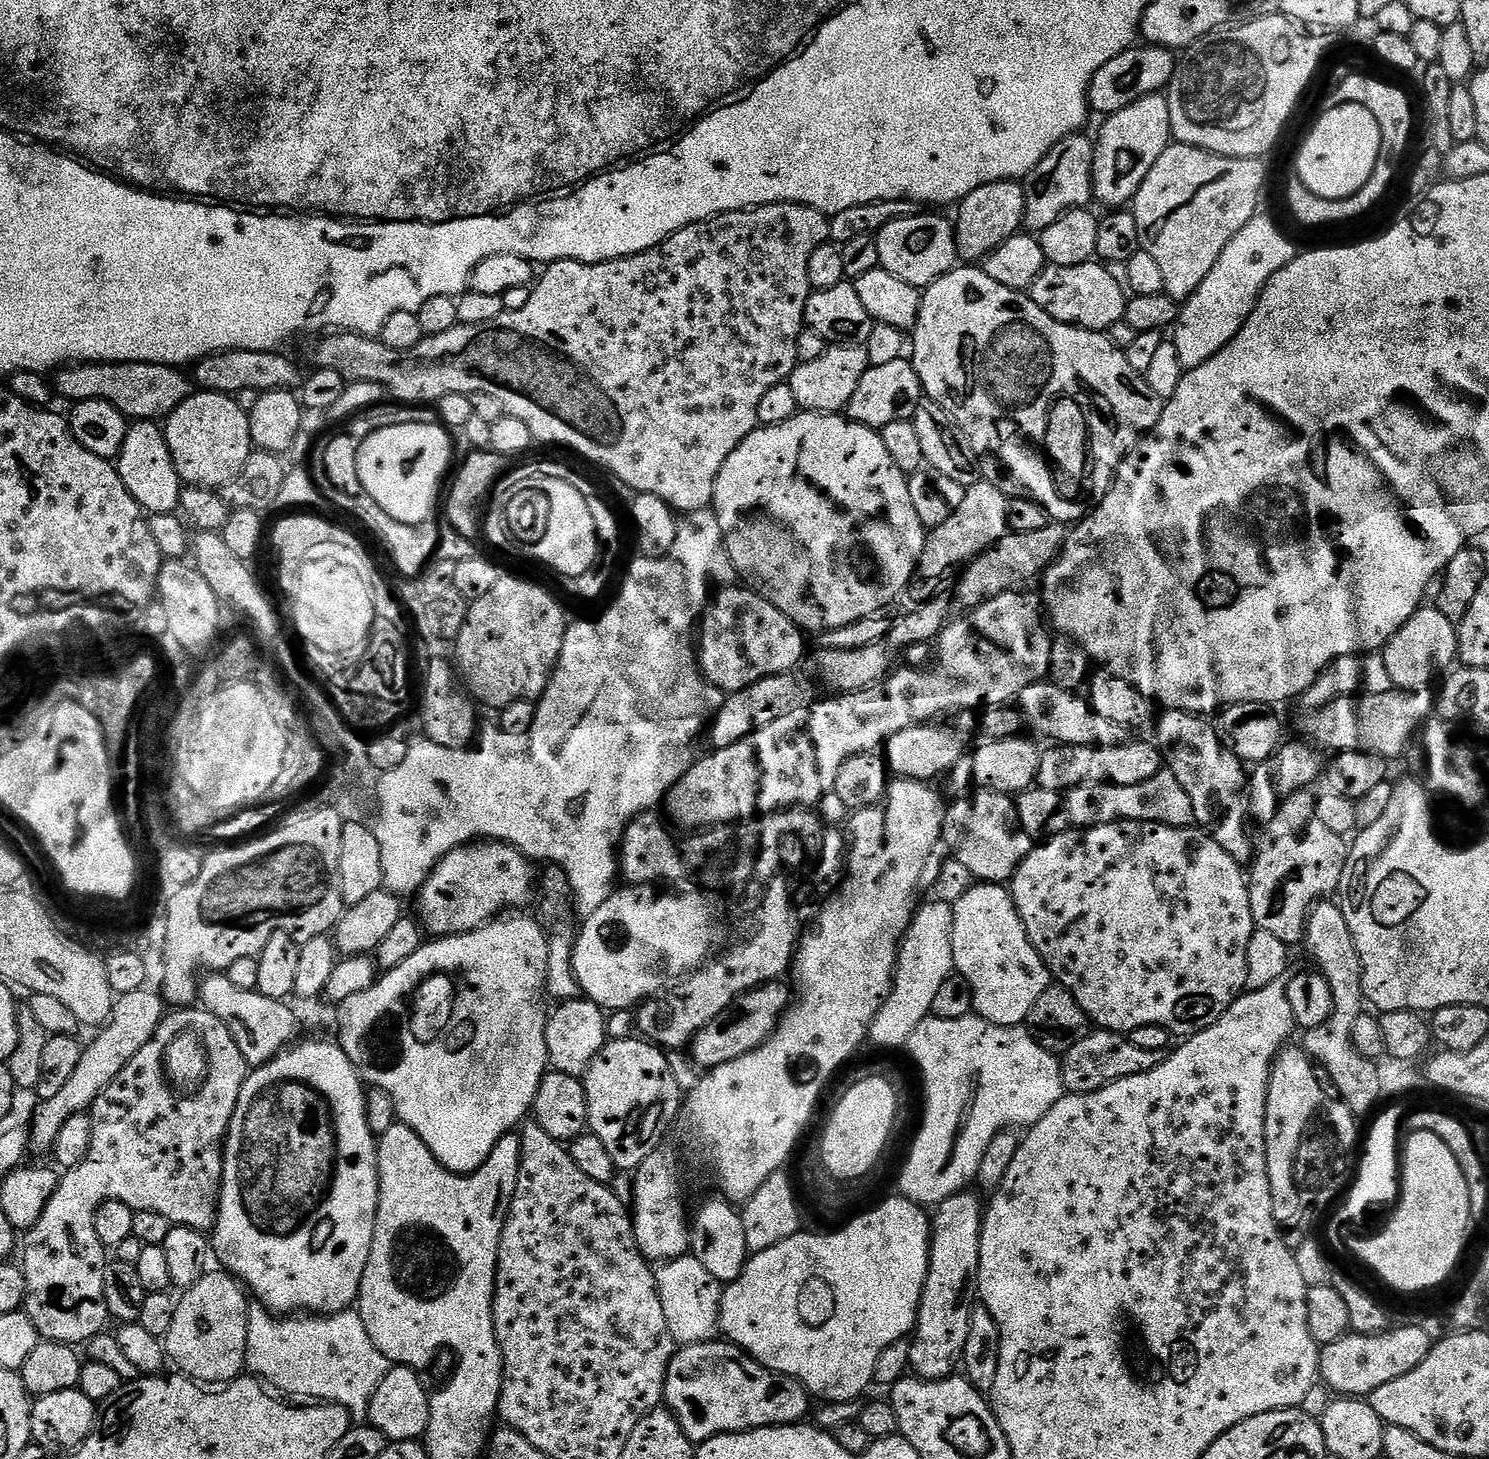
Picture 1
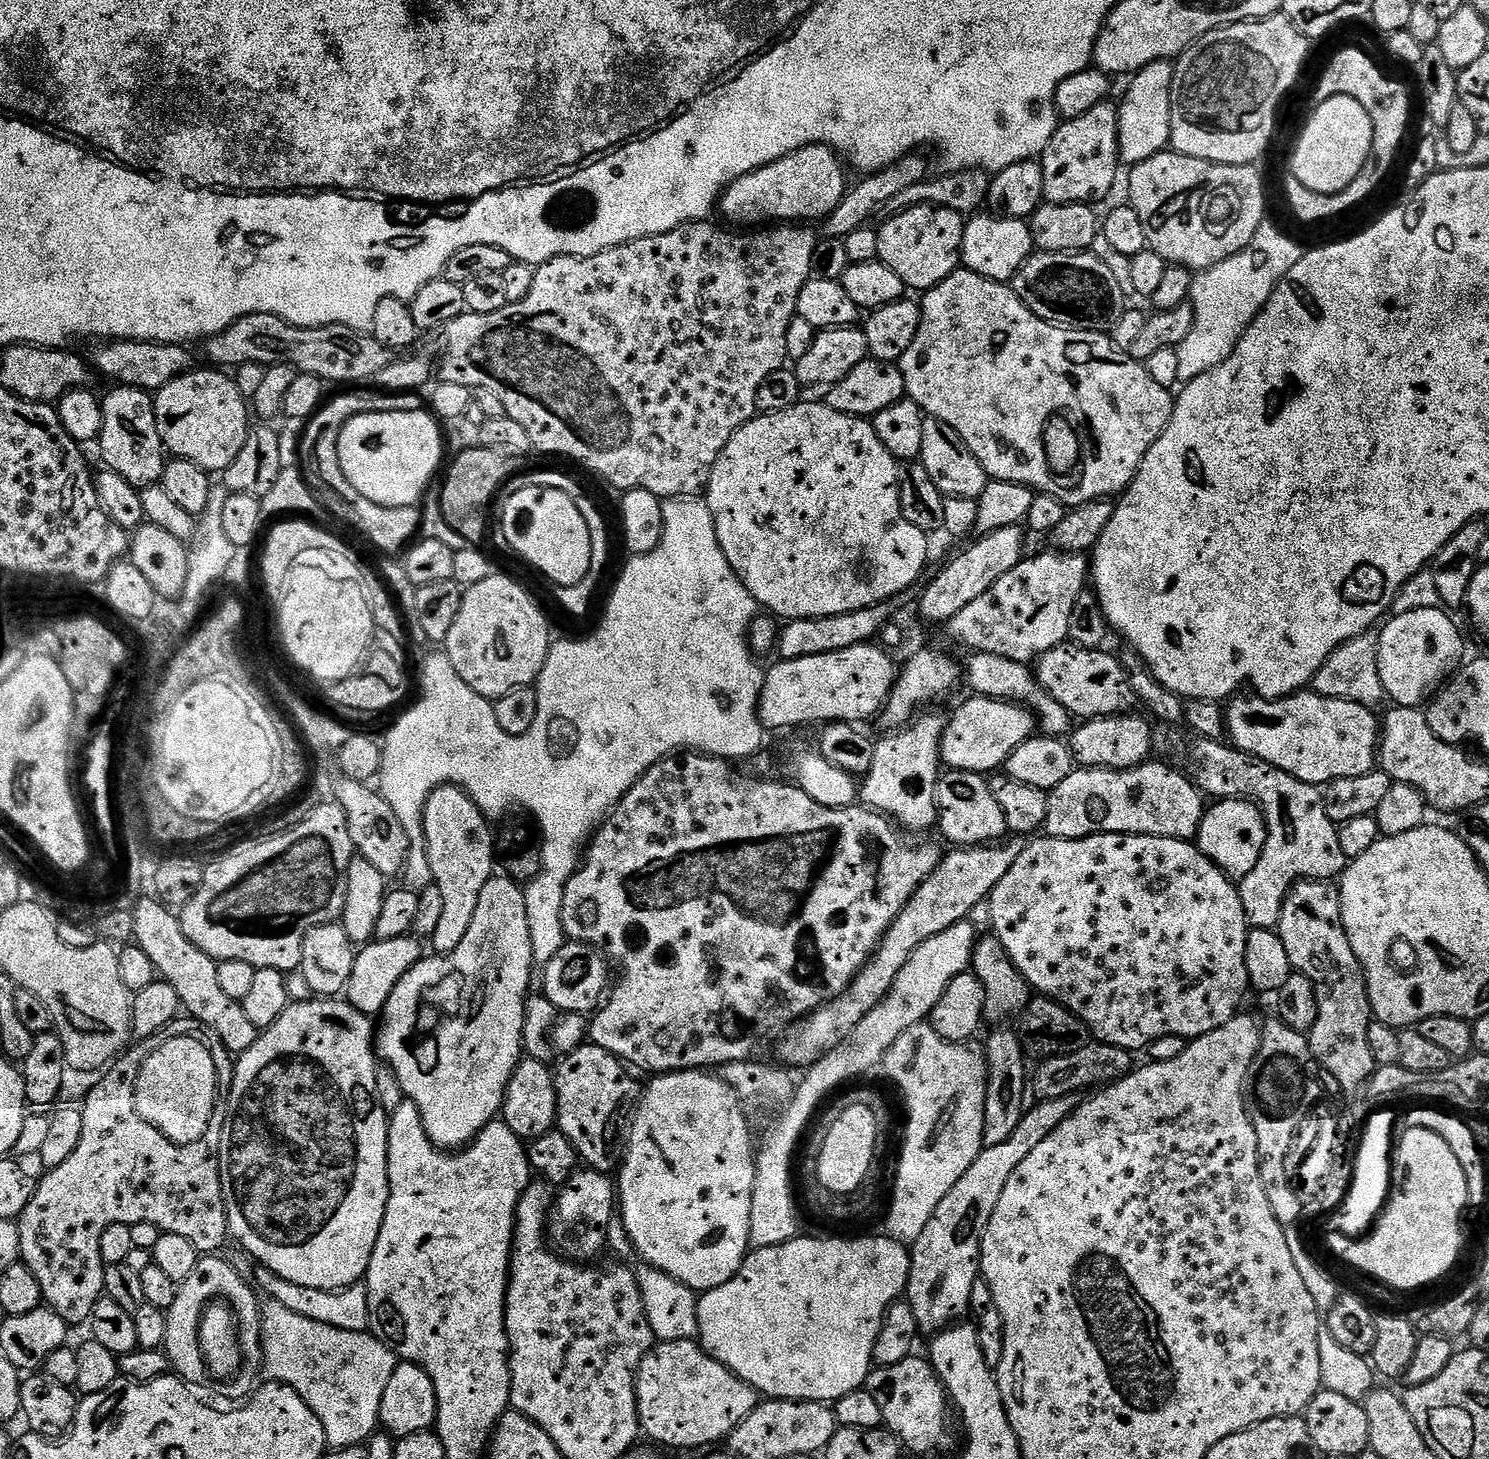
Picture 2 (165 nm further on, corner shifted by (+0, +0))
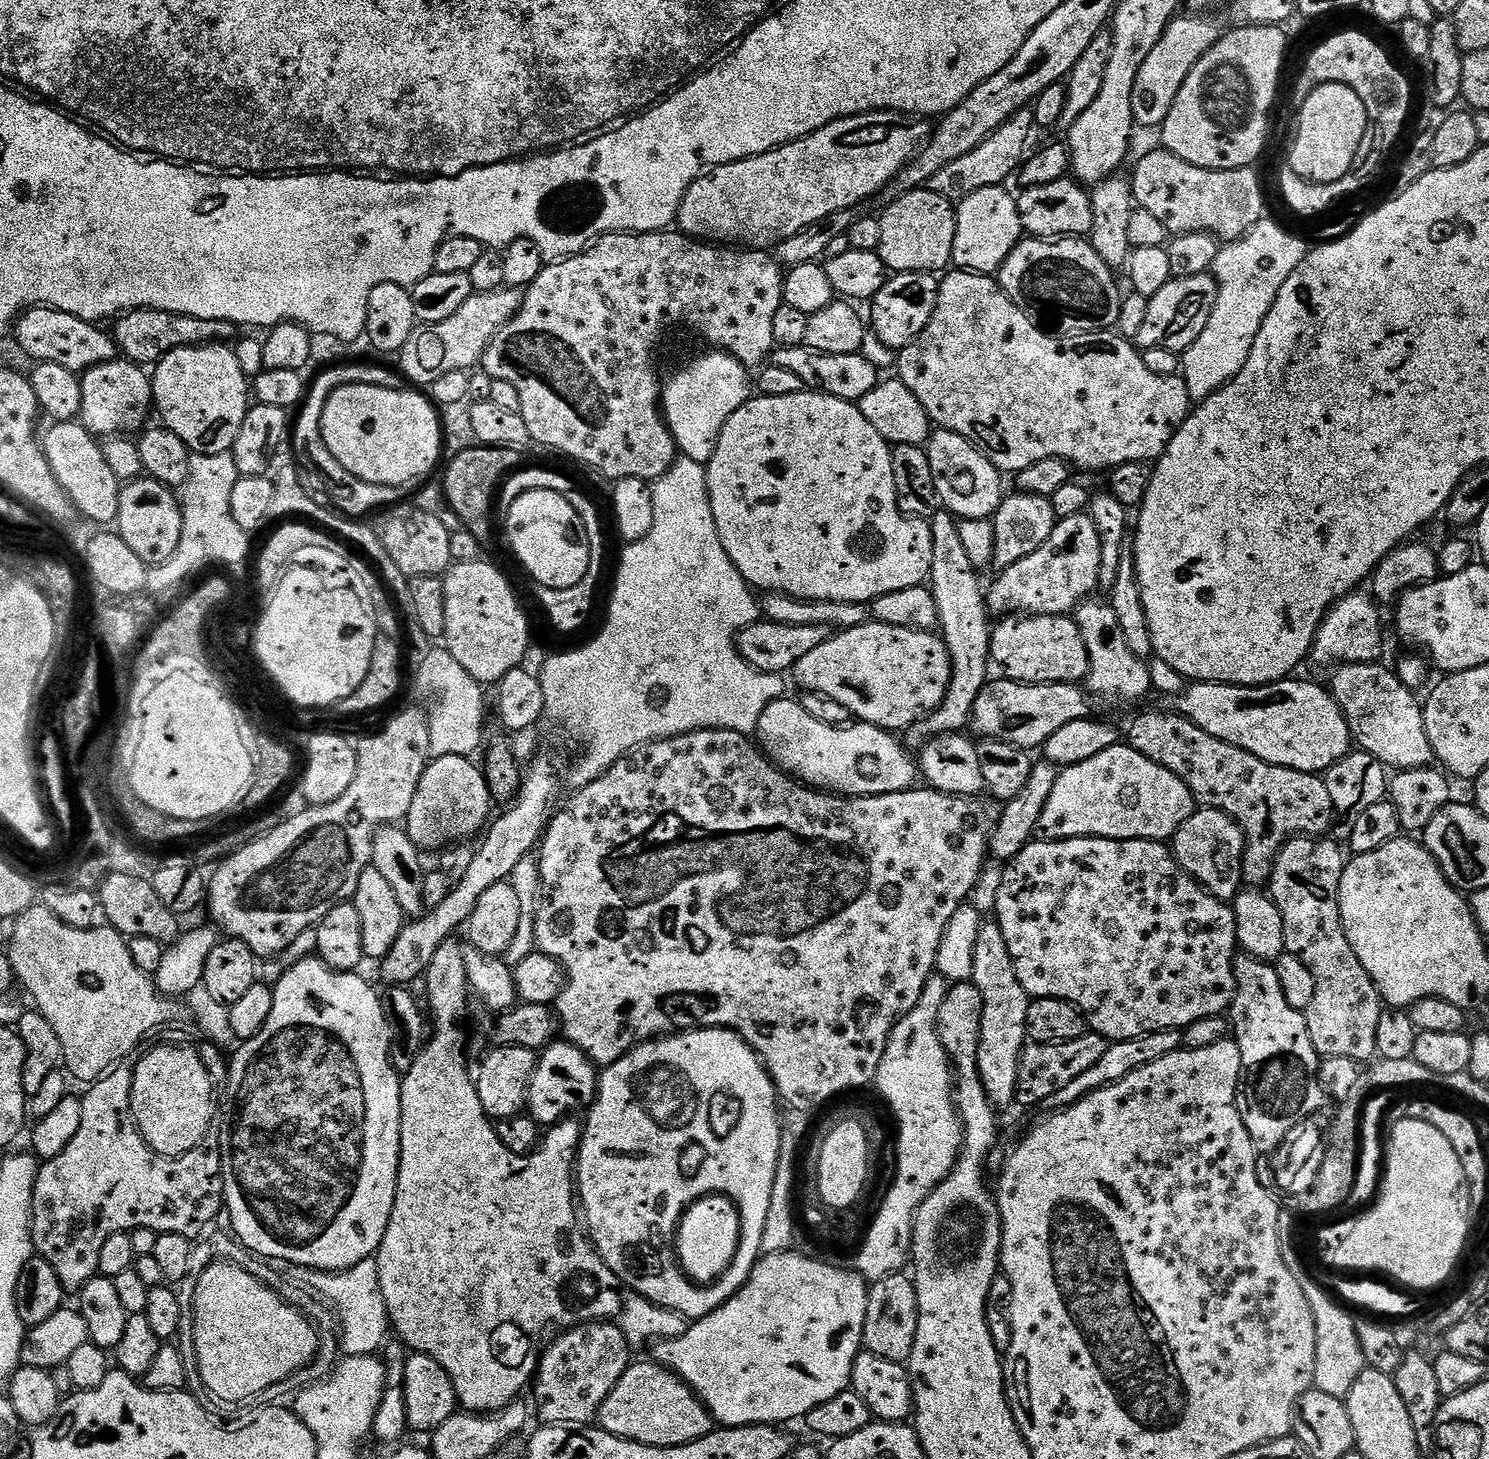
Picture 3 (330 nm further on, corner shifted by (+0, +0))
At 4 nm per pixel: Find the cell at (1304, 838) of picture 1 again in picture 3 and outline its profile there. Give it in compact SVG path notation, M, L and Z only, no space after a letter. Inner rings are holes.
M1175 710L1169 712L1144 712L1136 716L1126 728L1128 747L1138 750L1155 764L1161 764L1173 772L1190 789L1193 796L1202 798L1205 808L1221 808L1228 816L1235 816L1244 831L1244 857L1242 858L1242 880L1248 886L1264 886L1272 879L1272 867L1276 864L1276 855L1293 836L1314 836L1333 827L1334 813L1330 802L1330 790L1326 790L1323 775L1315 772L1299 772L1293 768L1283 768L1277 764L1267 764L1262 758L1250 754L1233 744L1222 742L1206 730L1202 730L1187 717Z

